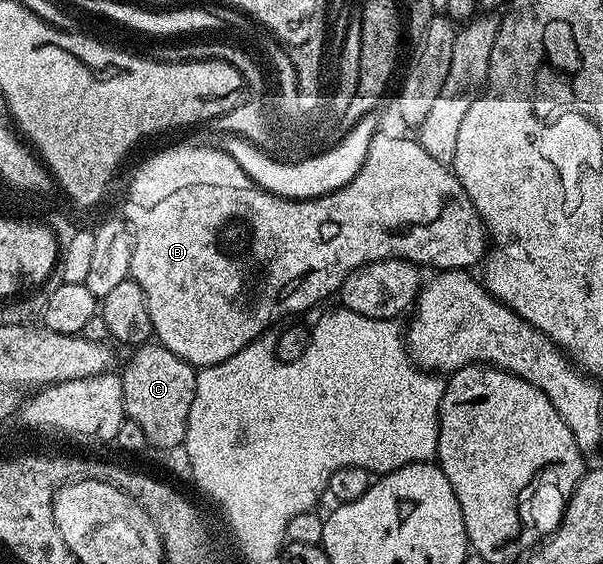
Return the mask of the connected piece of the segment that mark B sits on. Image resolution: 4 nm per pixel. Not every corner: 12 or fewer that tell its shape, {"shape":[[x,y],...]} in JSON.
{"shape":[[416,138],[315,199],[189,187],[141,219],[156,342],[219,365],[366,263],[473,269]]}

